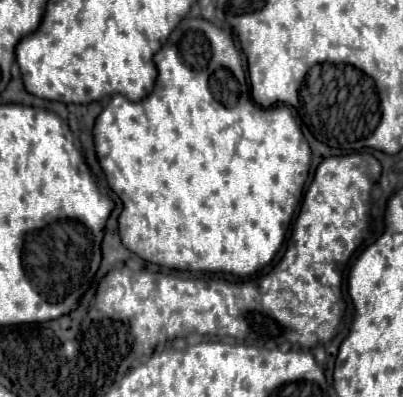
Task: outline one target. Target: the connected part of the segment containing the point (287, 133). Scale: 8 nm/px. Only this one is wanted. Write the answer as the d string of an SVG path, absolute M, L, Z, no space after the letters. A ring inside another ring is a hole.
M187 17L179 23L179 27L171 33L167 43L159 49L155 55L157 65L157 83L153 93L143 101L129 101L123 95L115 95L111 103L103 109L103 113L97 117L93 137L95 137L95 151L99 155L99 163L107 175L109 187L119 195L123 201L123 211L119 215L119 235L123 245L139 255L145 261L153 261L157 265L165 265L169 269L179 271L205 271L205 273L231 273L235 277L251 277L259 273L265 265L273 261L277 251L281 249L285 241L285 233L291 225L291 219L295 215L297 205L303 197L303 187L309 177L309 165L311 165L311 149L295 123L293 113L287 105L277 105L271 109L263 109L257 103L251 101L251 93L245 81L245 71L241 65L239 51L233 43L233 39L213 23L205 19L193 19Z

